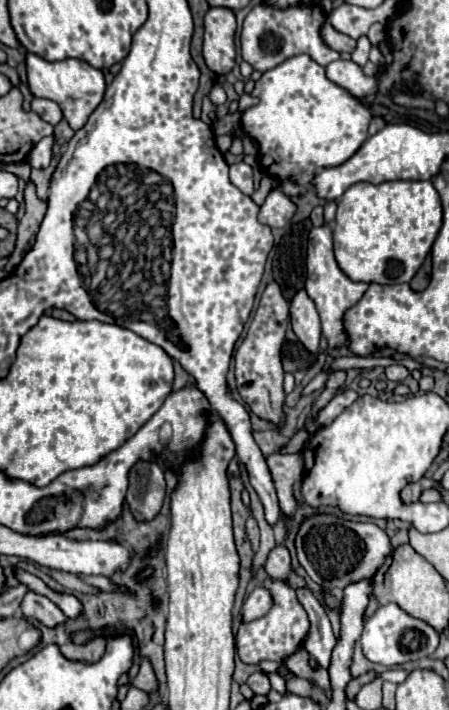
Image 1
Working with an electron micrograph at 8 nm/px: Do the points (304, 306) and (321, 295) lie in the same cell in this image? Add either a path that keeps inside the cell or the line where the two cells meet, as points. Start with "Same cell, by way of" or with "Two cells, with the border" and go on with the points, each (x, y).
Two cells, with the border (305, 288), (307, 294), (312, 298), (312, 301), (314, 301), (316, 309), (318, 310), (324, 339)

